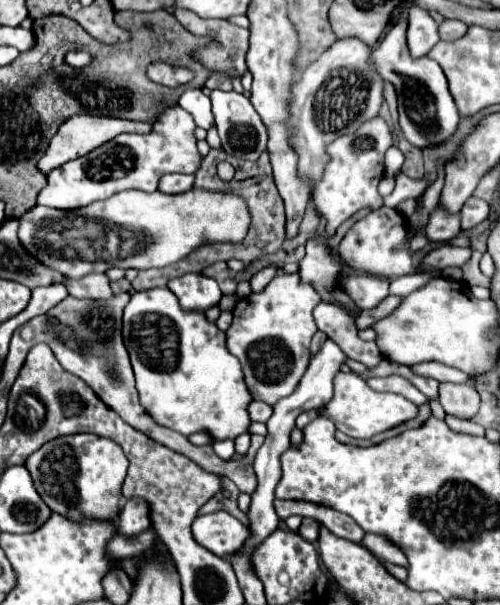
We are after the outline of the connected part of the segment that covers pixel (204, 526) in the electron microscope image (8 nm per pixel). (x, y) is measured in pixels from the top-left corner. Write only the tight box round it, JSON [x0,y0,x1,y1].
[191,512,251,558]

